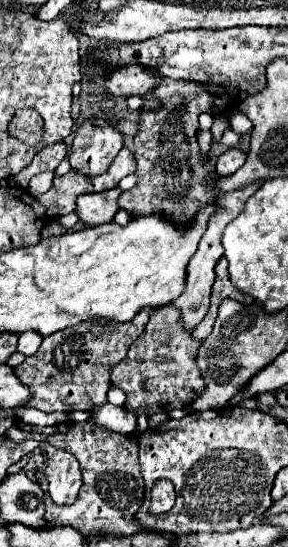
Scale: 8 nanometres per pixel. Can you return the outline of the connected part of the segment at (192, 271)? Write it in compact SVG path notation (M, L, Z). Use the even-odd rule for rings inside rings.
M245 187L245 189L239 189L239 191L231 191L227 195L219 195L219 203L221 203L221 211L211 217L211 223L199 243L199 249L195 251L195 255L191 257L189 261L189 267L187 267L187 285L185 285L185 291L171 303L175 305L179 311L181 311L181 323L183 323L183 331L185 333L191 333L199 321L203 321L203 317L207 315L209 311L209 295L211 295L211 287L213 287L213 279L215 279L215 265L217 261L221 259L223 255L223 245L221 245L221 237L223 237L223 231L225 227L235 219L235 215L239 215L245 207L245 201L251 197L251 193L255 193L257 189L255 187Z

